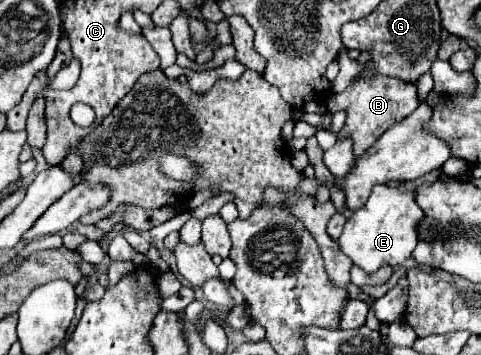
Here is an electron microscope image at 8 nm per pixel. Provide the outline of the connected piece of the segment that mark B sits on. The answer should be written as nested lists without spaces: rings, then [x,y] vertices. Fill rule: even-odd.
[[[365,76],[365,78],[359,78],[349,88],[345,88],[343,92],[333,94],[331,100],[327,102],[327,108],[331,112],[337,112],[337,110],[347,112],[347,122],[341,128],[339,138],[349,136],[353,140],[355,156],[361,156],[363,152],[367,152],[367,148],[371,148],[371,144],[375,140],[379,140],[379,136],[385,130],[389,130],[389,126],[401,122],[417,106],[419,106],[417,86],[409,84],[405,80],[391,78],[391,76]]]

